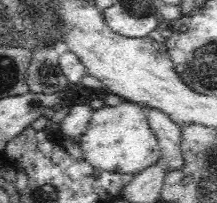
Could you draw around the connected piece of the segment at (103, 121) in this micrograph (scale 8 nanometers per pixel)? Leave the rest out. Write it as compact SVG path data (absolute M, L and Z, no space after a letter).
M125 100L116 106L104 105L92 110L91 120L79 144L89 164L115 174L139 174L160 161L161 156L157 136L150 127L144 107Z

